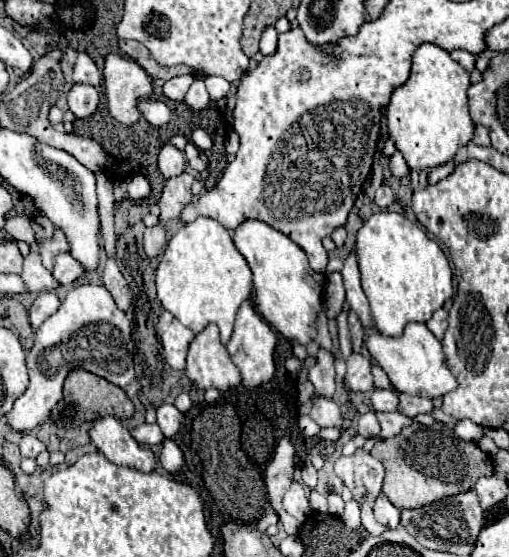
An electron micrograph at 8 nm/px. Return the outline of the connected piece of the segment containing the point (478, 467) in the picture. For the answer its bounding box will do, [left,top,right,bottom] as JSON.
[371,421,493,509]

